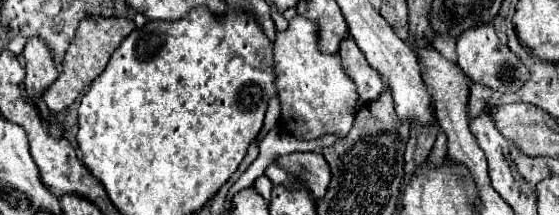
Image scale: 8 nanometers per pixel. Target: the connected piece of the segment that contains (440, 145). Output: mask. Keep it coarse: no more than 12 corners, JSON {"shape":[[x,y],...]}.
{"shape":[[438,132],[429,158],[440,167],[447,154],[447,139]]}

